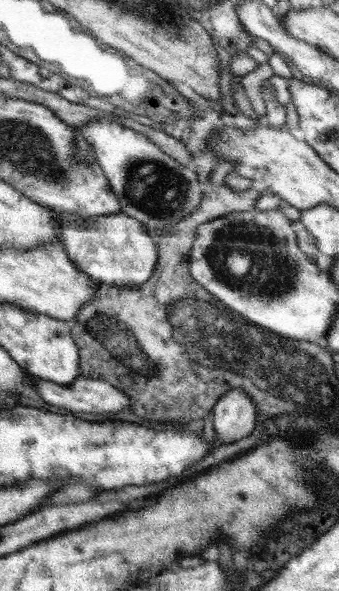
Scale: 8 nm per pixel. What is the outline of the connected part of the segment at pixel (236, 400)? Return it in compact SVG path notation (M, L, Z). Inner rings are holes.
M234 388L220 397L210 414L214 416L214 431L218 435L216 445L226 445L251 435L258 412L248 393L242 388Z

